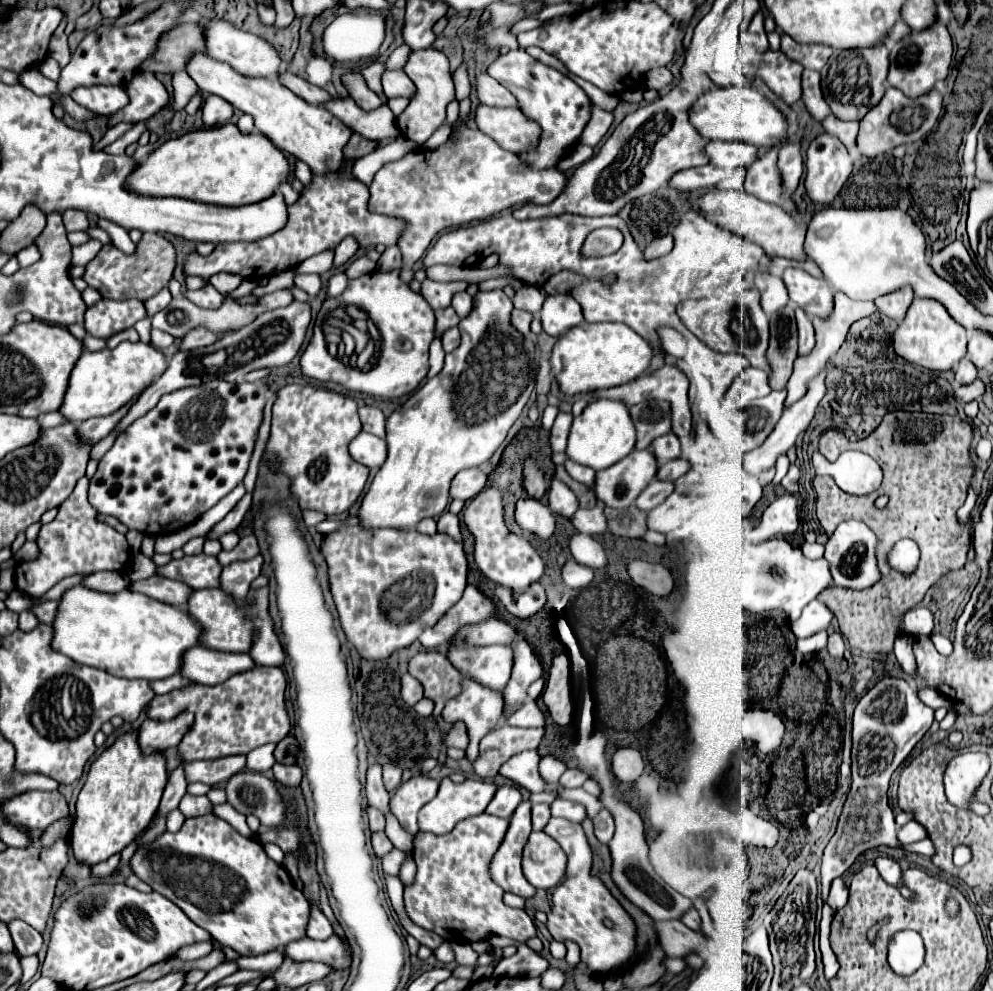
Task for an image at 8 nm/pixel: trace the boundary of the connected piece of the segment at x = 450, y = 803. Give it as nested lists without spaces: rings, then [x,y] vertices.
[[[445,777],[439,785],[437,797],[421,807],[421,811],[419,811],[419,829],[435,833],[435,835],[445,835],[455,827],[457,821],[473,817],[477,813],[483,813],[485,807],[489,805],[489,801],[493,799],[495,791],[497,791],[497,785],[489,783],[489,781],[465,779],[463,783],[453,783],[449,777]]]

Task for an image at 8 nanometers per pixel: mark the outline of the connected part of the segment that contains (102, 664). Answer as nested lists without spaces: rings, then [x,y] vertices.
[[[73,587],[59,601],[53,629],[51,645],[59,653],[125,679],[167,679],[179,673],[183,653],[201,645],[201,625],[185,609],[135,591],[97,593],[85,587]]]

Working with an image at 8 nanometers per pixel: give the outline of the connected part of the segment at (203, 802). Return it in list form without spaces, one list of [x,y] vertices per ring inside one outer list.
[[[185,795],[181,799],[181,813],[185,817],[199,817],[199,815],[207,815],[211,813],[213,803],[203,795],[203,797],[193,797],[193,795]]]

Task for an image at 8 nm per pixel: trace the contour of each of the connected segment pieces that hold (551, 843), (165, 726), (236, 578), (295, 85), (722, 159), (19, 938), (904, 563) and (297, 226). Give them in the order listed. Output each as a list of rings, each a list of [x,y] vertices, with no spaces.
[[[533,831],[523,851],[523,873],[533,887],[553,889],[567,869],[567,855],[545,831]]]
[[[179,715],[171,721],[153,721],[153,719],[145,719],[141,723],[141,727],[137,729],[137,741],[143,753],[153,753],[153,751],[165,751],[169,747],[175,747],[183,733],[187,731],[189,719],[191,715]]]
[[[257,555],[247,561],[233,561],[227,567],[223,567],[221,573],[221,589],[231,593],[237,599],[245,599],[249,593],[249,585],[255,577],[259,577],[263,557]]]
[[[283,73],[283,75],[279,75],[279,81],[285,85],[285,87],[289,87],[295,95],[299,95],[301,99],[305,99],[307,103],[311,103],[311,105],[325,105],[327,101],[333,101],[333,97],[325,91],[325,89],[321,89],[321,87],[315,87],[315,85],[311,85],[309,81],[305,81],[305,79],[301,79],[301,77],[297,77],[297,75],[291,75],[291,73]]]
[[[709,141],[705,147],[711,163],[723,169],[749,167],[757,161],[757,147],[749,143],[729,143],[729,141]]]
[[[13,921],[9,923],[9,931],[11,931],[11,937],[13,937],[13,943],[15,943],[15,949],[21,953],[21,955],[35,955],[39,953],[41,949],[41,933],[35,931],[31,925],[27,925],[25,921]]]
[[[903,539],[899,541],[893,551],[889,553],[889,563],[893,569],[901,571],[901,573],[911,573],[917,567],[917,561],[920,558],[919,547],[917,543],[913,543],[911,539]]]
[[[313,175],[311,187],[305,187],[299,201],[289,207],[289,223],[285,225],[285,229],[253,243],[219,243],[215,251],[207,257],[191,253],[185,261],[185,273],[209,279],[215,273],[225,271],[237,273],[245,279],[261,279],[293,269],[307,257],[317,255],[329,247],[337,247],[347,235],[357,237],[361,247],[379,243],[383,243],[385,247],[397,245],[397,239],[403,235],[405,227],[407,225],[403,219],[389,215],[373,215],[367,209],[367,187],[361,181],[339,179],[335,175],[327,175],[323,179]]]

